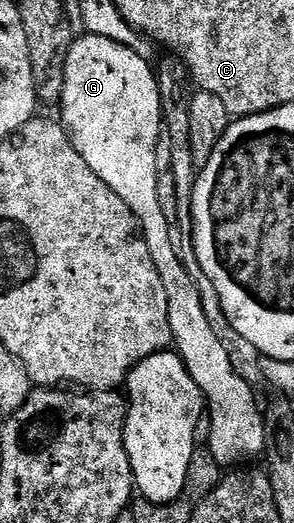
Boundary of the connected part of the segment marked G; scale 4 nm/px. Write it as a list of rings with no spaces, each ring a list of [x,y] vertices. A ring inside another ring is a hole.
[[[84,34],[79,38],[73,39],[72,48],[68,51],[66,66],[64,67],[64,89],[62,90],[62,98],[58,105],[58,111],[61,112],[59,115],[62,117],[64,127],[68,129],[69,140],[72,141],[72,145],[78,150],[78,154],[82,154],[82,158],[86,158],[86,166],[90,166],[90,170],[94,170],[94,174],[98,174],[98,178],[102,178],[102,182],[106,182],[106,186],[110,186],[110,190],[114,190],[114,194],[118,194],[118,198],[122,198],[122,202],[126,202],[126,206],[130,206],[130,210],[134,214],[134,218],[143,235],[146,246],[150,250],[150,258],[154,258],[154,266],[158,270],[158,278],[162,278],[162,290],[166,290],[166,314],[170,318],[170,330],[172,331],[174,351],[177,356],[182,358],[182,362],[186,366],[190,378],[194,378],[194,382],[200,387],[200,395],[203,403],[206,405],[206,417],[209,420],[209,440],[206,445],[207,448],[212,451],[214,458],[221,466],[247,465],[244,464],[247,460],[252,460],[255,456],[257,459],[264,451],[264,427],[262,426],[262,418],[260,417],[260,405],[258,403],[257,393],[242,379],[238,374],[238,370],[234,370],[234,365],[230,363],[230,358],[226,355],[226,350],[222,346],[222,342],[218,342],[218,338],[214,335],[214,330],[206,318],[206,310],[202,310],[202,296],[198,294],[198,286],[194,282],[194,278],[190,278],[190,274],[186,274],[186,266],[182,266],[182,261],[180,261],[178,254],[174,251],[174,246],[172,245],[174,225],[166,221],[164,211],[161,211],[161,205],[158,203],[157,195],[155,194],[158,173],[156,163],[154,162],[154,150],[156,149],[156,143],[160,140],[162,135],[162,117],[160,115],[160,99],[158,98],[158,82],[156,81],[156,73],[153,65],[147,60],[138,58],[138,54],[134,54],[134,50],[126,50],[126,46],[122,46],[118,42],[110,42],[110,38],[98,38],[97,36]]]

